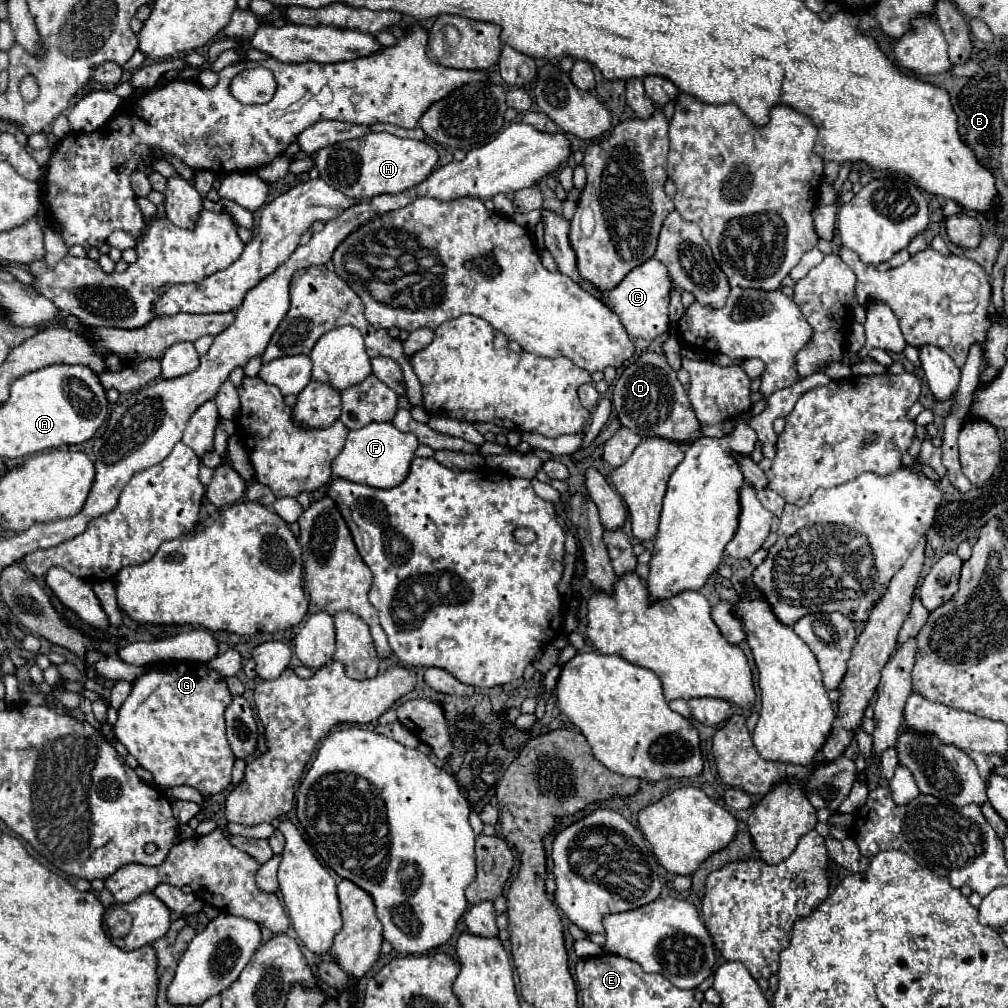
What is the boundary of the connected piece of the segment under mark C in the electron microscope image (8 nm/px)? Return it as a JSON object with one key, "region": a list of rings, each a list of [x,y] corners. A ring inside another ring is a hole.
{"region":[[[655,258],[633,268],[613,290],[607,292],[607,298],[613,306],[613,312],[621,318],[627,334],[633,338],[655,340],[657,336],[667,332],[669,326],[669,292],[673,290],[673,282],[667,274],[667,268]]]}

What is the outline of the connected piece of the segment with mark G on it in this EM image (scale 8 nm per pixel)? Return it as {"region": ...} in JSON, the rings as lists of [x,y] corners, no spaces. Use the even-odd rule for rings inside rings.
{"region":[[[169,662],[161,672],[149,672],[133,682],[133,690],[119,708],[119,718],[113,726],[117,740],[137,758],[137,762],[153,774],[155,786],[159,790],[169,790],[175,786],[193,786],[203,796],[213,796],[231,784],[233,752],[225,736],[223,712],[231,702],[231,692],[219,672],[205,668],[199,662]]]}

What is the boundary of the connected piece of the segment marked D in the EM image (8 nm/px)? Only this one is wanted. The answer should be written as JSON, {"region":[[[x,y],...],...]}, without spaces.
{"region":[[[643,352],[623,370],[613,388],[613,408],[621,426],[633,430],[641,438],[657,436],[669,442],[693,442],[697,436],[701,436],[699,420],[691,410],[685,388],[677,380],[677,372],[667,364],[665,356],[657,352]]]}

